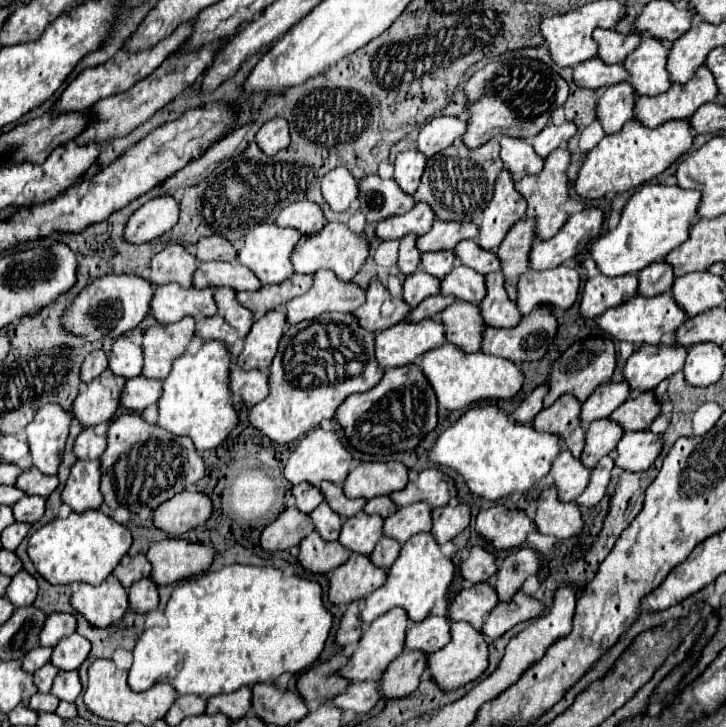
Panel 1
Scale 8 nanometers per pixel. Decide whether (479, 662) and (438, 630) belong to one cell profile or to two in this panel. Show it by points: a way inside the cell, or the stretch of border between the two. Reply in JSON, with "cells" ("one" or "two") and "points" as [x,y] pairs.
{"cells":"two","points":[[428,655],[436,653],[438,650],[441,650],[444,646],[448,645],[449,639],[451,639],[451,621]]}

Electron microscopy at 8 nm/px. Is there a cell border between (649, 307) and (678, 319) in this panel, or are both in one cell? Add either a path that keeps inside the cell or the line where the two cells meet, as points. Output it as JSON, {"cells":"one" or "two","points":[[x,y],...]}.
{"cells":"one","points":[[669,304]]}

